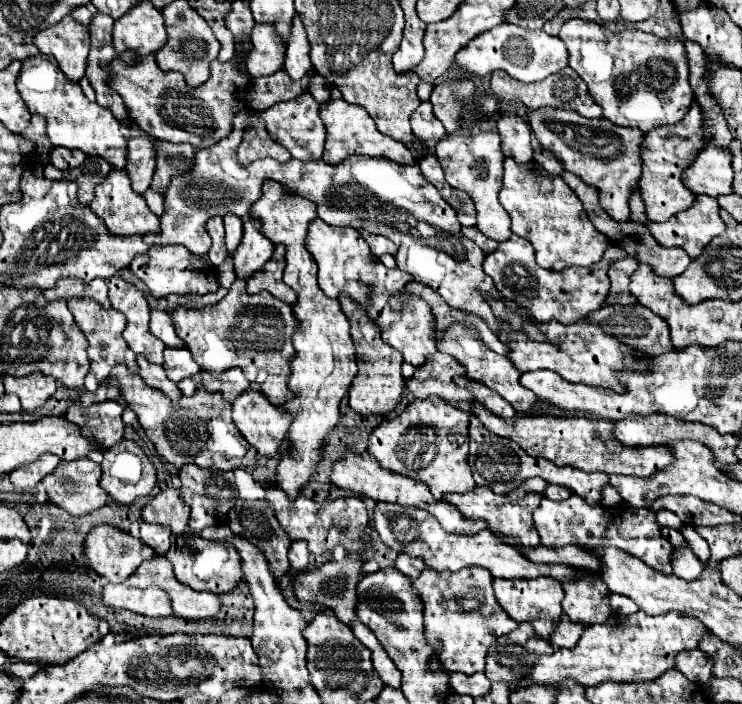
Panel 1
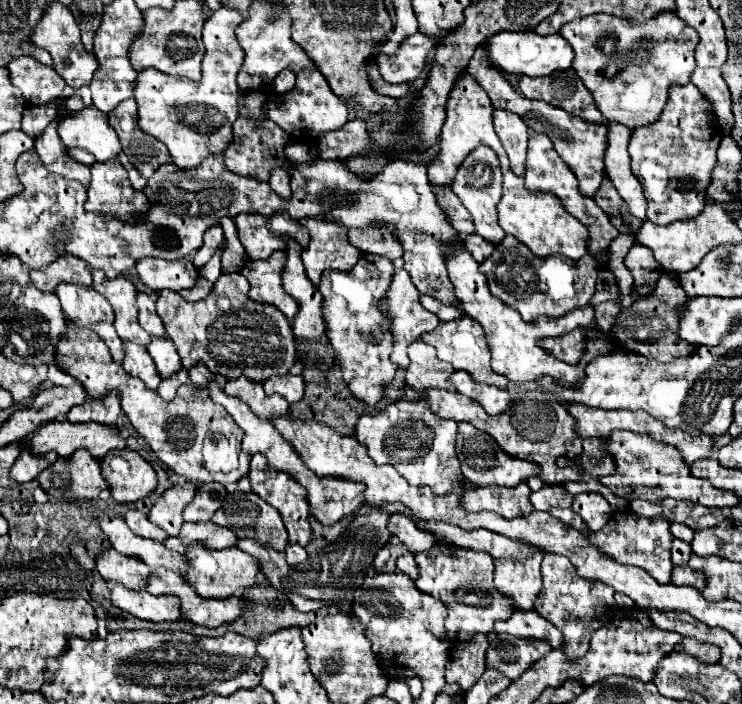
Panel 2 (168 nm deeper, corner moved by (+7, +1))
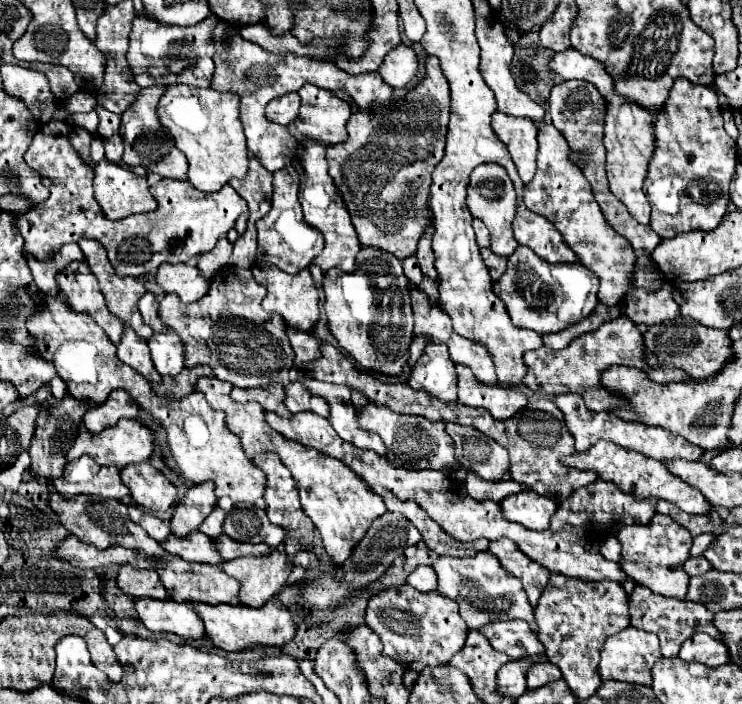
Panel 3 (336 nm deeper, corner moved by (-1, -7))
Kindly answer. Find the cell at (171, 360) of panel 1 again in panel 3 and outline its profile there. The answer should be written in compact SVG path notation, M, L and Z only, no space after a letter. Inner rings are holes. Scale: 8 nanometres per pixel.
M174 330L154 332L148 338L152 362L162 376L174 376L184 368L184 344Z

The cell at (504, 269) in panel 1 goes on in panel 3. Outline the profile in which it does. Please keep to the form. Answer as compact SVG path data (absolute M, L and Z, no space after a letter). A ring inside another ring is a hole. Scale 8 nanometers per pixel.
M518 246L508 258L508 270L500 282L494 284L494 294L504 302L514 326L534 330L538 334L560 332L570 324L586 318L598 304L598 282L586 266L576 264L548 264L540 260L530 248Z

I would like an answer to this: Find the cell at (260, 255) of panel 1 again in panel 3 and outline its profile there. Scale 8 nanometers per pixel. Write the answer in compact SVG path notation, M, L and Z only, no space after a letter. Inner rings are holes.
M286 166L274 172L274 196L272 196L272 210L268 216L256 222L258 226L258 258L278 266L288 274L298 274L300 270L308 268L312 260L322 252L324 240L318 230L308 226L302 218L302 208L298 202L298 188L300 178L292 166Z

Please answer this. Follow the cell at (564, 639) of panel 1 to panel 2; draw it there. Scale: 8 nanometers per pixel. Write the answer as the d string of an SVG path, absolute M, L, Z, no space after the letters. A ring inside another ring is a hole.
M514 610L510 620L496 624L496 634L502 634L502 632L524 636L524 638L540 638L540 640L550 642L554 648L560 648L564 644L560 628L556 628L536 610L530 610L530 612Z

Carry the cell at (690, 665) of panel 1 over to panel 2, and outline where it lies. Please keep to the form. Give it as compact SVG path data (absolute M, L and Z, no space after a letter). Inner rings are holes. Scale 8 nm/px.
M684 638L684 642L680 642L676 646L678 652L686 652L690 656L694 656L700 664L708 666L708 664L718 664L720 660L720 650L714 644L706 644L706 642L698 642L694 638Z

